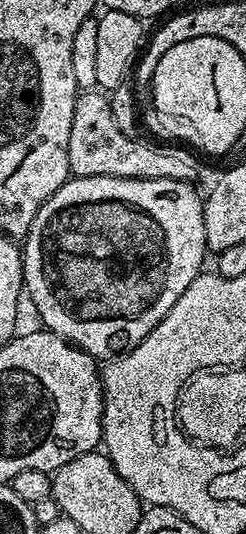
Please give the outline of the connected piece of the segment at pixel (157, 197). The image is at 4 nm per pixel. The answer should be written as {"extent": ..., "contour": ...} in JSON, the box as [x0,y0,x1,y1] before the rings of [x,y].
{"extent":[23,176,207,358],"contour":[[[79,176],[66,180],[65,185],[35,214],[35,222],[31,222],[31,230],[23,238],[23,267],[25,278],[23,281],[24,291],[33,299],[33,304],[37,307],[37,312],[41,315],[41,320],[48,331],[56,336],[62,336],[70,344],[77,345],[84,352],[89,353],[94,358],[116,358],[130,352],[135,346],[151,334],[151,330],[163,317],[175,306],[175,302],[191,286],[191,282],[196,276],[202,275],[201,263],[207,257],[205,246],[205,235],[203,234],[203,203],[202,193],[197,193],[193,189],[194,185],[188,180],[172,180],[171,178],[159,178],[158,180],[125,180],[121,176]]]}

